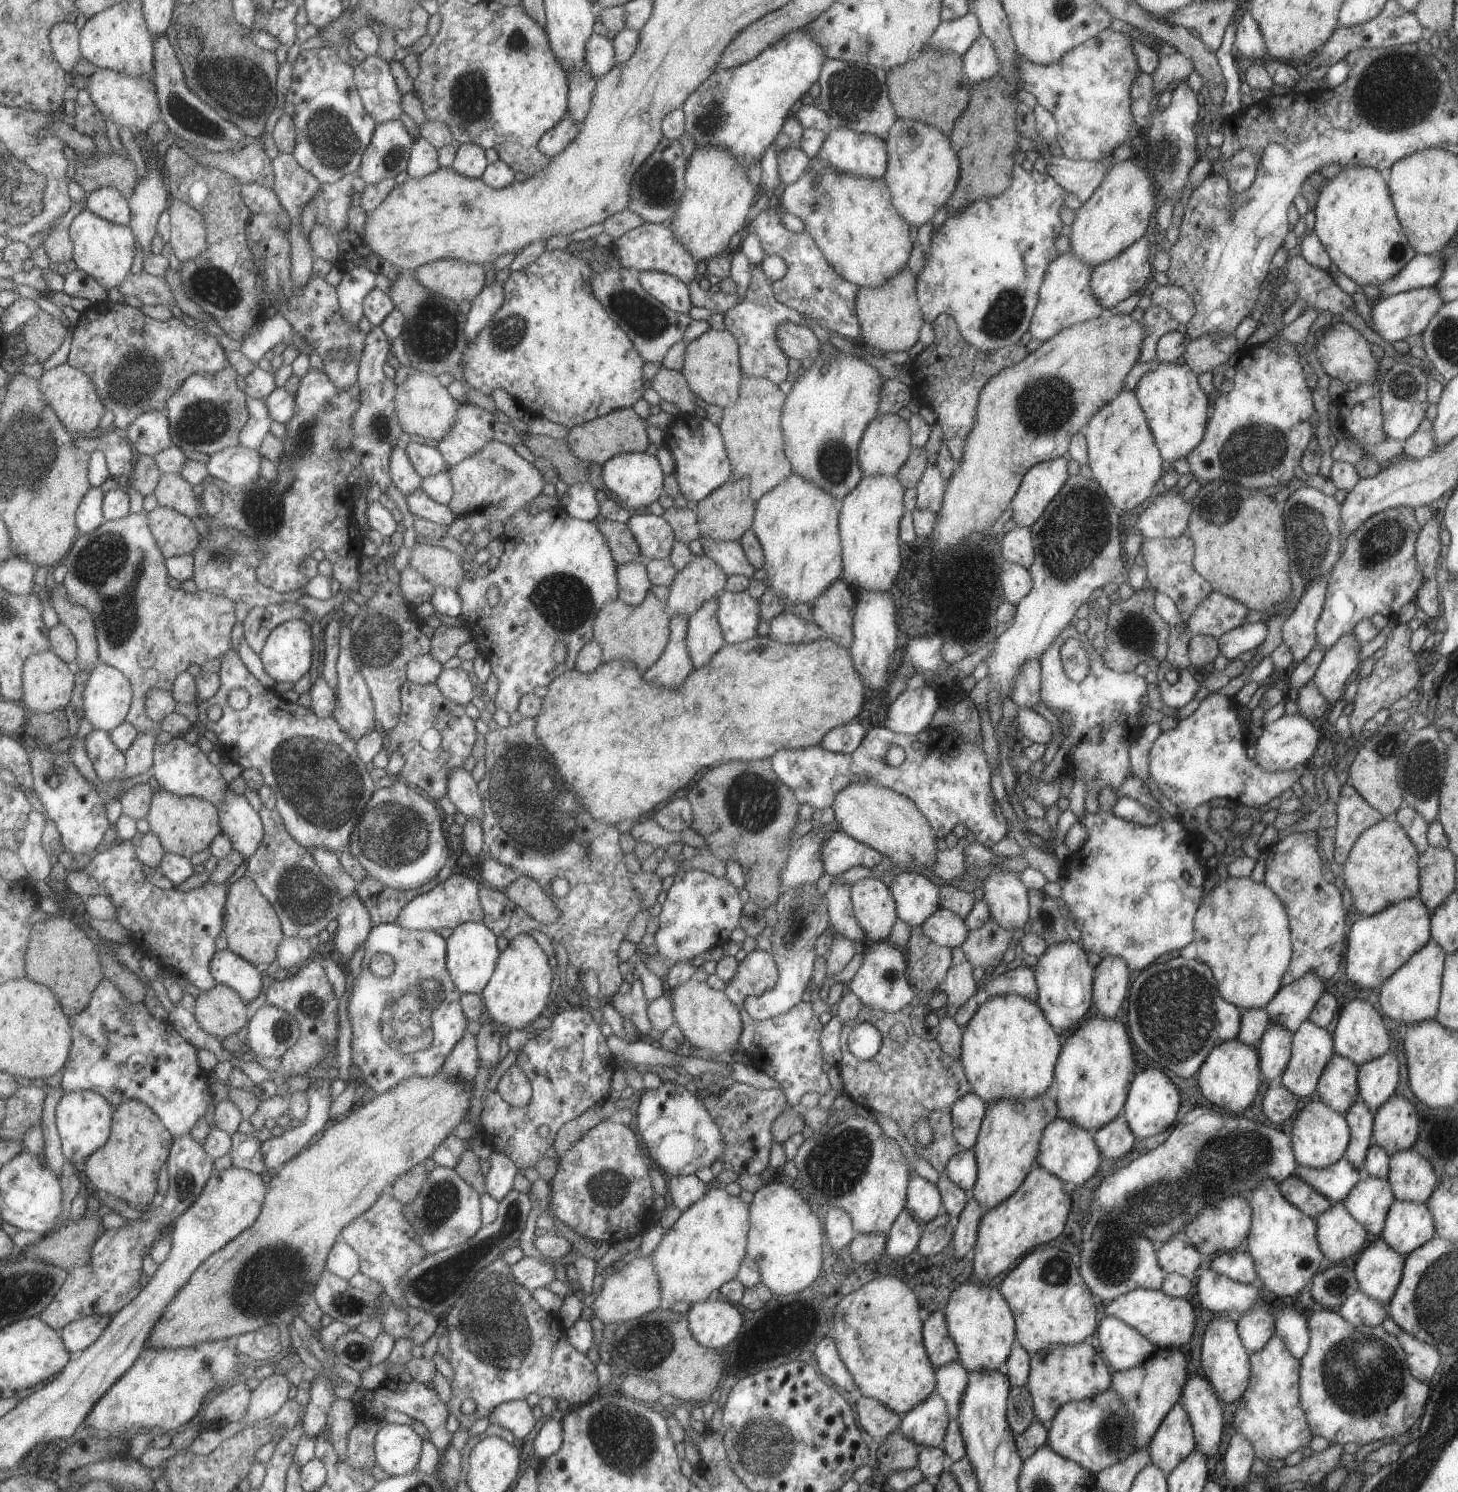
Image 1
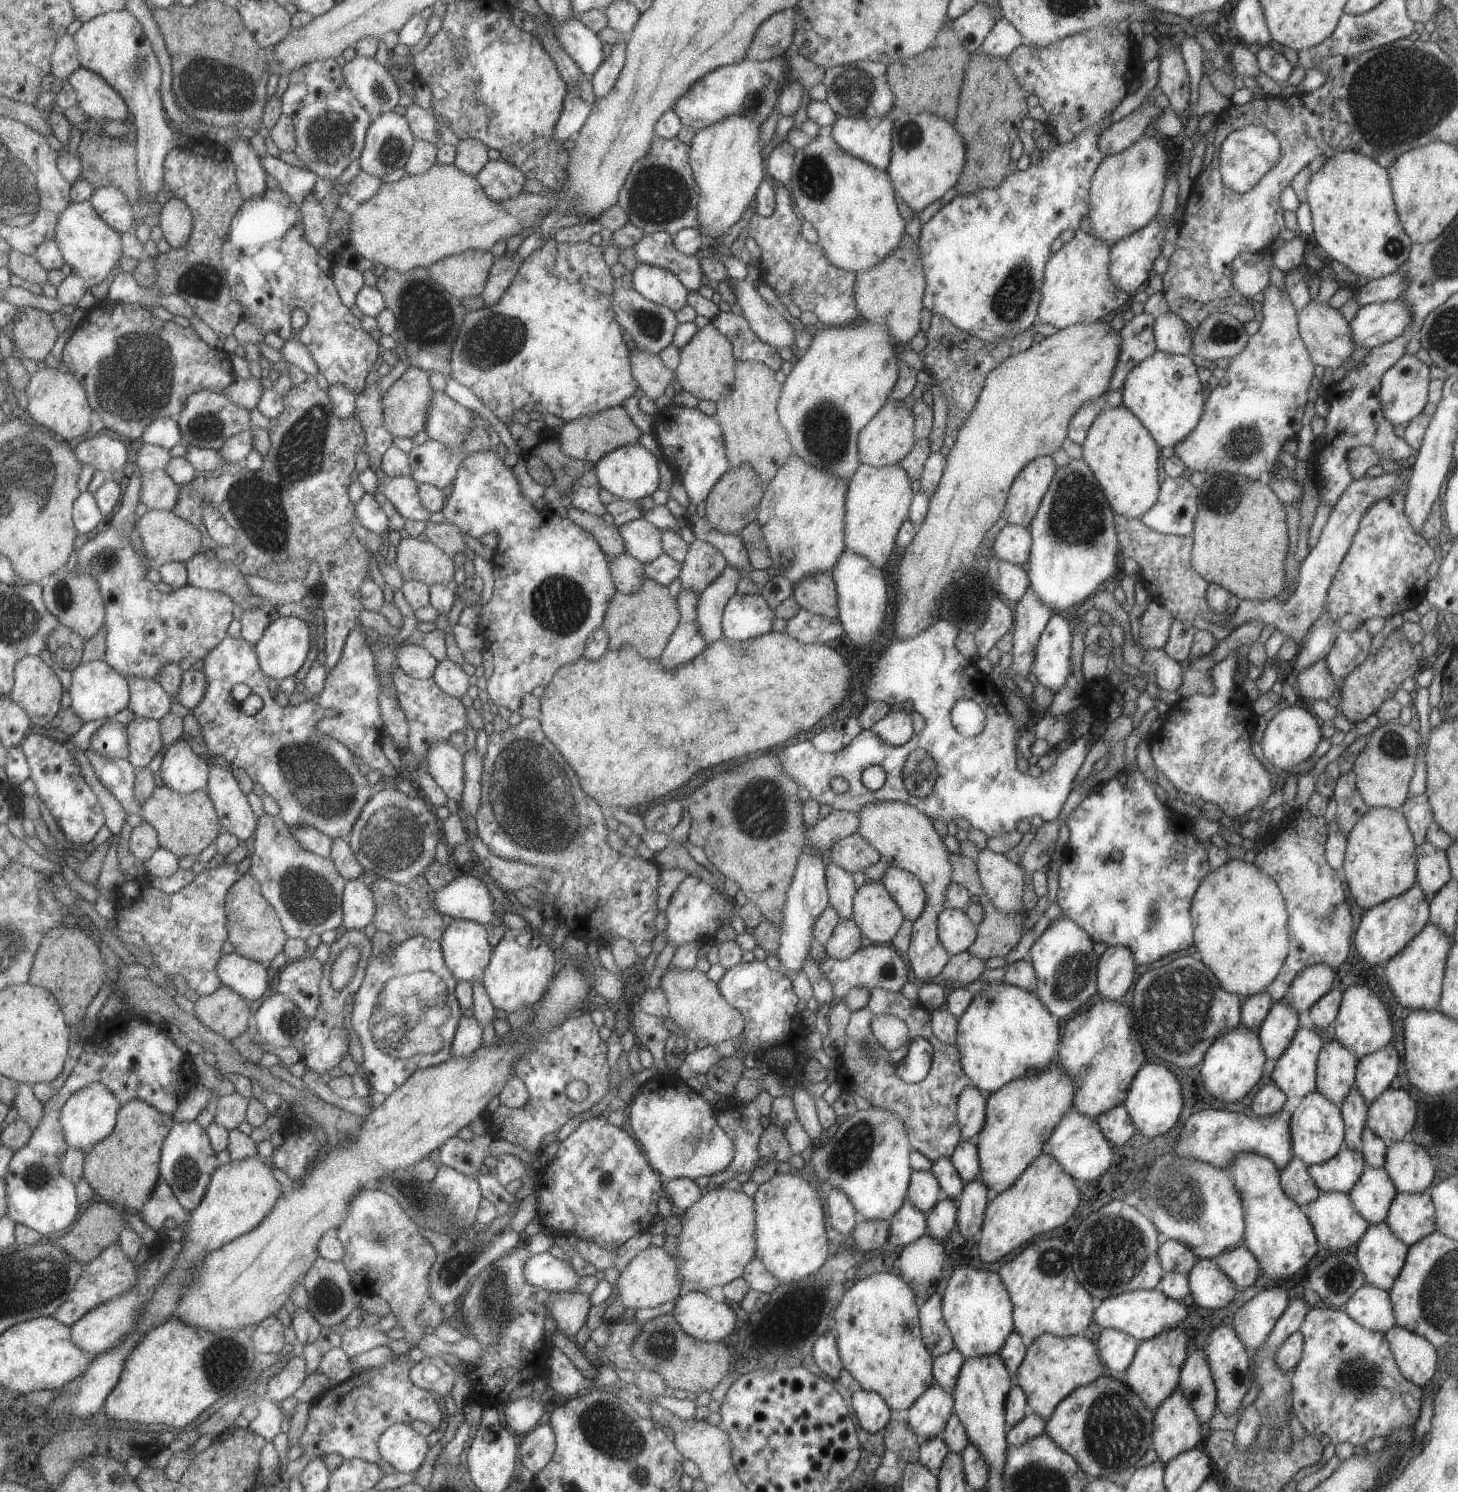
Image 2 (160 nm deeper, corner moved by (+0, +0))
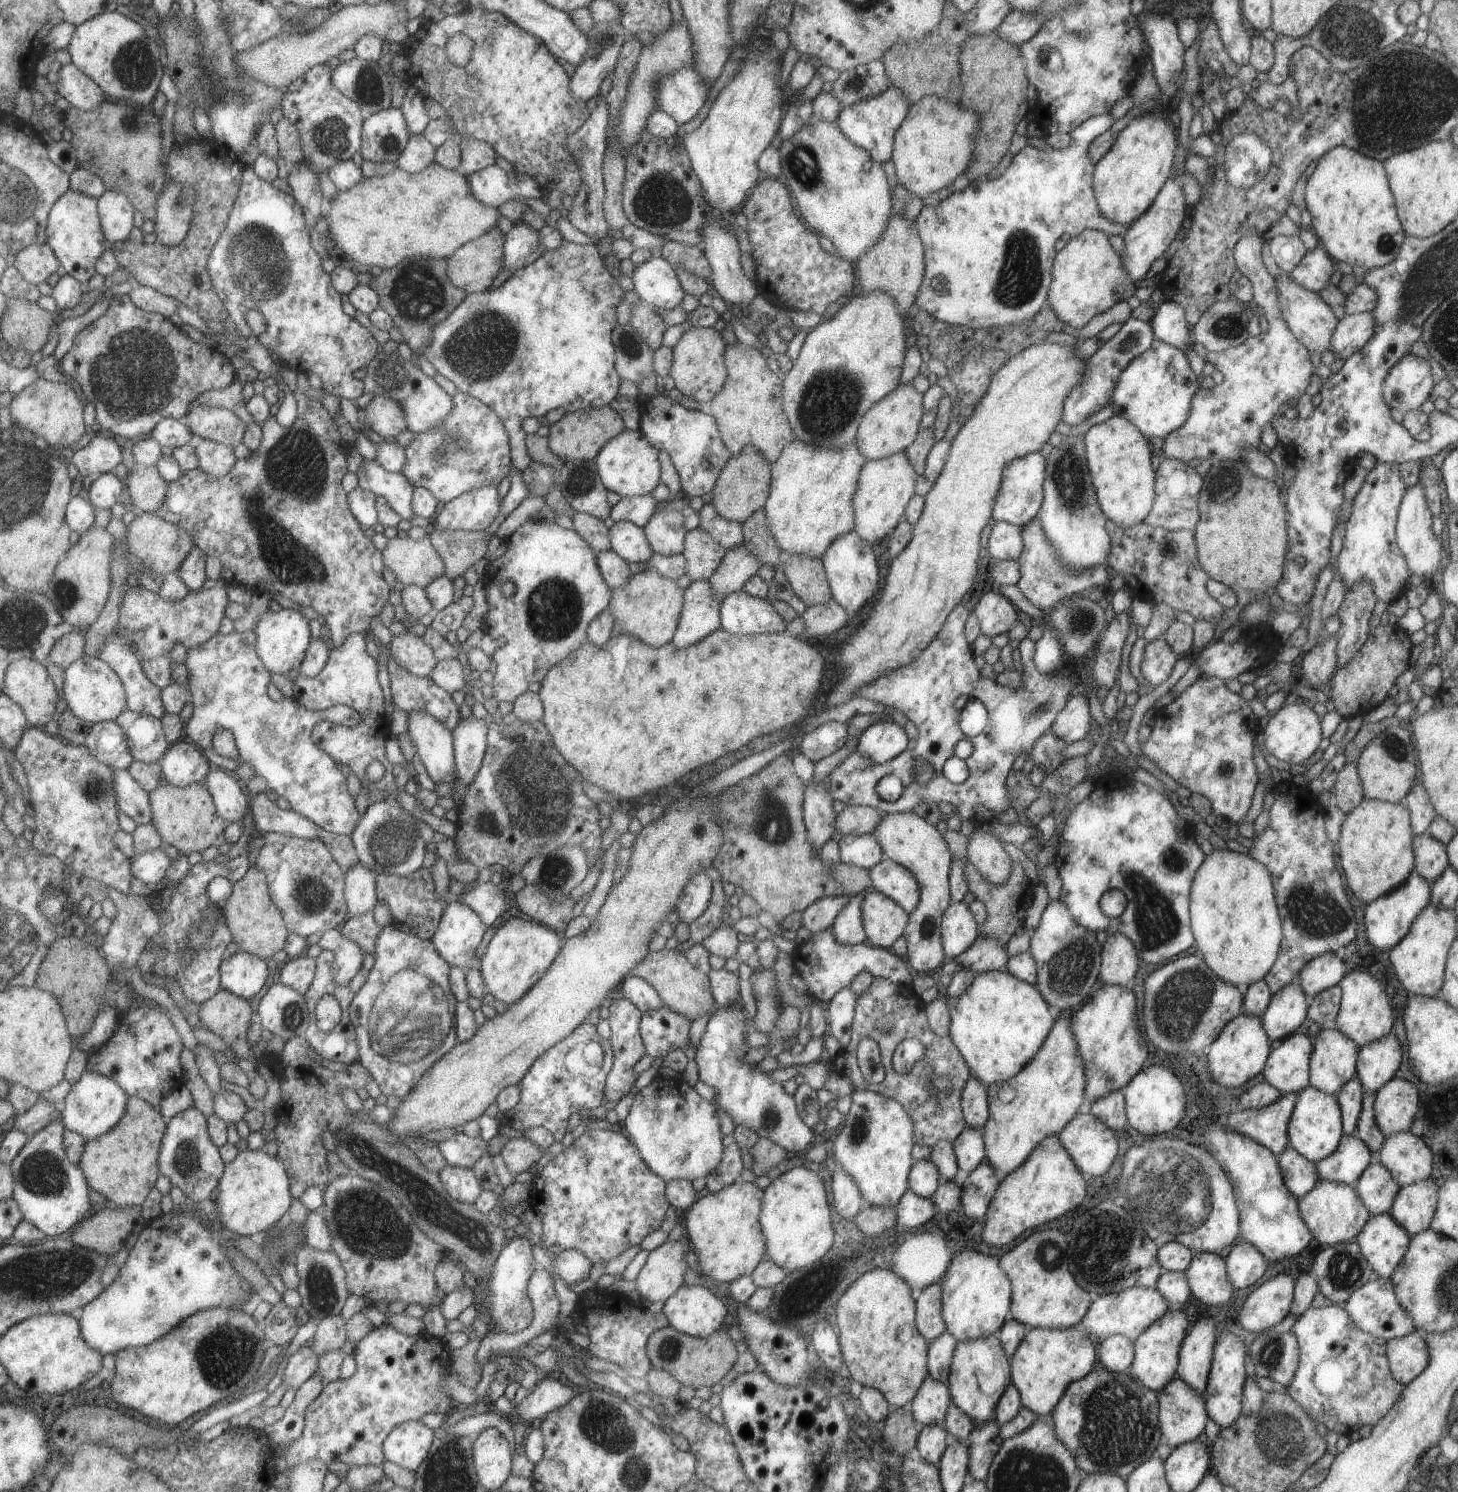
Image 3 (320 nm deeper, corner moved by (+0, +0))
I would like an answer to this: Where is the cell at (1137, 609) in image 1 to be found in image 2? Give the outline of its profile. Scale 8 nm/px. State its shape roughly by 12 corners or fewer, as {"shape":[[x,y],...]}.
{"shape":[[1150,601],[1139,620],[1144,651],[1162,649],[1171,613]]}

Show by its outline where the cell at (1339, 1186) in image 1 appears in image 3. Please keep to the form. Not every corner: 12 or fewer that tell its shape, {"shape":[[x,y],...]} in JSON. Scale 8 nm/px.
{"shape":[[1343,1133],[1314,1165],[1319,1178],[1353,1187],[1371,1163],[1369,1147]]}

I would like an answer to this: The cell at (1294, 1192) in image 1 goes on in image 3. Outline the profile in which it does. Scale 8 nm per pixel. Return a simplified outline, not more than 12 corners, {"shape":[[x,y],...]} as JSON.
{"shape":[[1291,1145],[1276,1156],[1287,1190],[1299,1198],[1319,1179]]}

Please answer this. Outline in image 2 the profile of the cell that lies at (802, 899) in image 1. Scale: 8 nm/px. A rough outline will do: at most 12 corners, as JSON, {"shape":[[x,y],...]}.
{"shape":[[798,856],[782,908],[780,963],[802,972],[828,905],[822,856]]}

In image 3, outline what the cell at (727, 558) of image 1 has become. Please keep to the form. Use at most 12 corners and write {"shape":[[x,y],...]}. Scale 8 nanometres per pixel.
{"shape":[[710,503],[703,505],[697,527],[725,551],[743,542],[741,523],[727,522]]}

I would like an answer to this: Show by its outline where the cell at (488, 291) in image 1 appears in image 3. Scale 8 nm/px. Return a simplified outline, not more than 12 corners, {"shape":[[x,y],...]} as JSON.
{"shape":[[515,224],[504,235],[502,269],[512,274],[545,248],[537,231]]}

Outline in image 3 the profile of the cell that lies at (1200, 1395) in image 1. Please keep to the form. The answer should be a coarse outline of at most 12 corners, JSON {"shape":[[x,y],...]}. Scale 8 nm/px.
{"shape":[[1215,1320],[1191,1323],[1179,1348],[1176,1377],[1205,1394]]}

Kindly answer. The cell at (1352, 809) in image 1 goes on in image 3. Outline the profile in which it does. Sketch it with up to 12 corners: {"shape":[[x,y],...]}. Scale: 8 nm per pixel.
{"shape":[[1356,763],[1337,773],[1331,791],[1345,814],[1364,799]]}

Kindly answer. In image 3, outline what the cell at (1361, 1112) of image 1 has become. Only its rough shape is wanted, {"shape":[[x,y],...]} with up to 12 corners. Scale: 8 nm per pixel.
{"shape":[[1355,1074],[1333,1094],[1342,1131],[1355,1133],[1362,1084]]}

